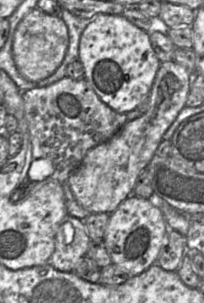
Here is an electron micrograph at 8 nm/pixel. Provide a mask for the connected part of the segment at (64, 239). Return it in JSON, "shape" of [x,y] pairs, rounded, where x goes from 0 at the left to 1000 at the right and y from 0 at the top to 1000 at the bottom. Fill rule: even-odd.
{"shape":[[[328,710],[284,743],[270,822],[240,871],[309,898],[363,898],[387,865],[426,845],[441,795],[412,733]]]}

